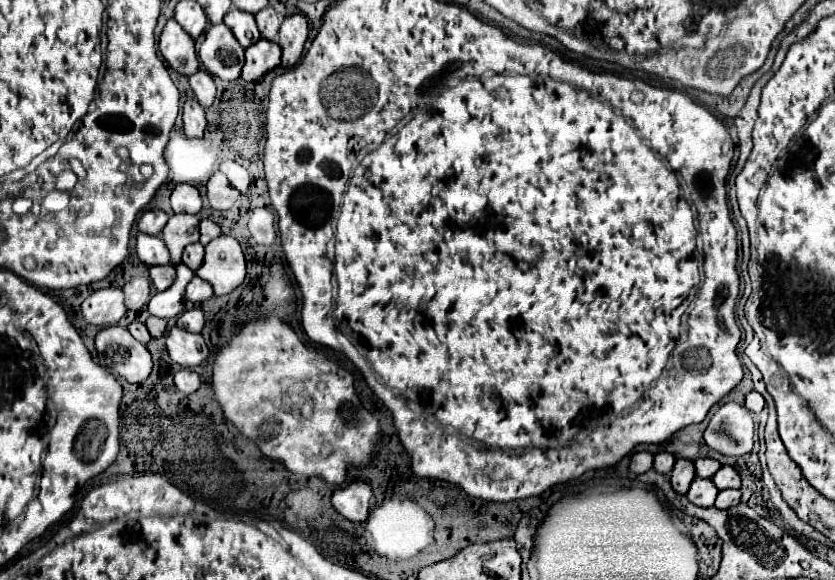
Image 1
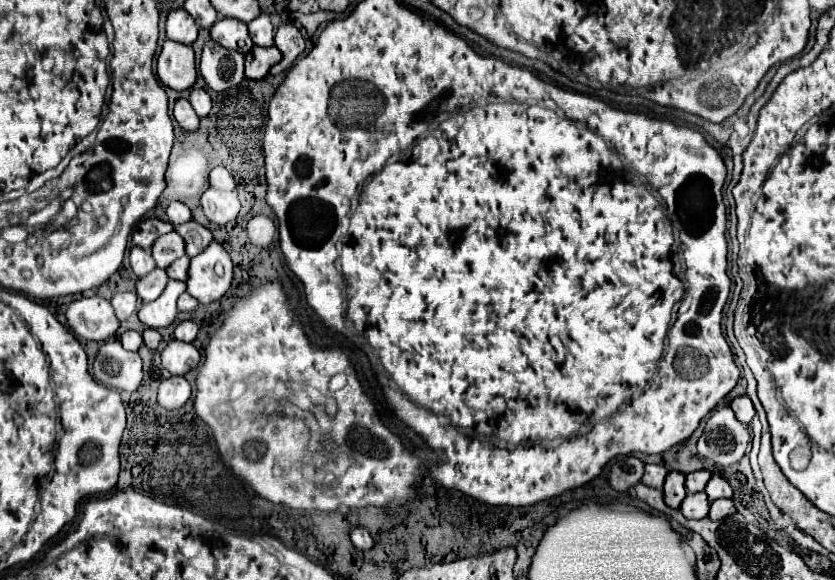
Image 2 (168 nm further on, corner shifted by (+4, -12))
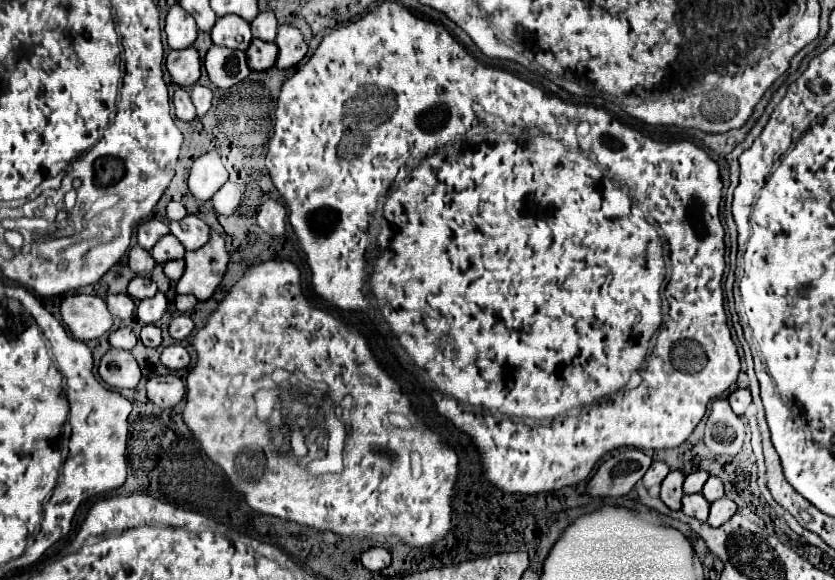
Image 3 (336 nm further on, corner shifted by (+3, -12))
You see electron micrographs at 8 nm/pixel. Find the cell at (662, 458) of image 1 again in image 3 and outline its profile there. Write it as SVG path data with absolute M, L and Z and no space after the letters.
M653 461L651 467L647 469L647 475L643 475L643 485L645 487L653 487L653 485L661 485L661 481L667 477L669 467L661 461Z

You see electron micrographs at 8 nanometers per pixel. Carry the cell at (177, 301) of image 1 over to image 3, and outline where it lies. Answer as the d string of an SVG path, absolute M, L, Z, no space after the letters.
M157 291L155 297L139 301L137 319L143 323L157 323L163 317L163 313L167 311L167 305L169 305L169 297L163 291Z

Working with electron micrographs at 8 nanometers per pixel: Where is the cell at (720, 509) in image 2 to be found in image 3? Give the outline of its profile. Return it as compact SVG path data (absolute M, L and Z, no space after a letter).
M723 497L723 499L717 499L711 503L711 511L709 511L709 519L707 523L711 527L719 527L723 525L725 521L729 521L737 511L737 505L729 499L729 497Z

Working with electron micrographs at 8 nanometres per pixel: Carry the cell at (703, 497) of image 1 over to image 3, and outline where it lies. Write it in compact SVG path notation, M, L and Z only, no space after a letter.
M695 493L695 495L685 495L683 497L683 507L681 511L689 517L695 517L699 521L707 521L707 515L709 515L709 501L701 495L701 493Z

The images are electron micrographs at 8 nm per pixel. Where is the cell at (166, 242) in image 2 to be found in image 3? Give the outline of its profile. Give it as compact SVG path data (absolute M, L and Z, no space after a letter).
M165 235L163 239L159 239L159 243L151 249L151 255L157 263L167 263L171 259L183 259L185 249L179 243L179 239L175 235Z

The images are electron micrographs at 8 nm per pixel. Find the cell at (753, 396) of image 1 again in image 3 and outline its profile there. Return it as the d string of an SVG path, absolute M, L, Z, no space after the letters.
M737 389L729 395L729 403L735 411L735 415L743 415L747 411L747 407L751 405L751 393L749 389Z

